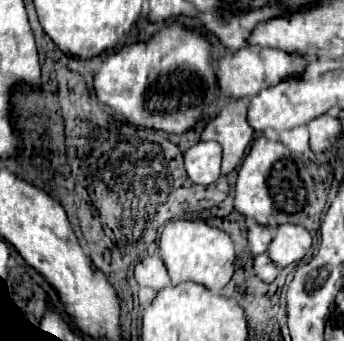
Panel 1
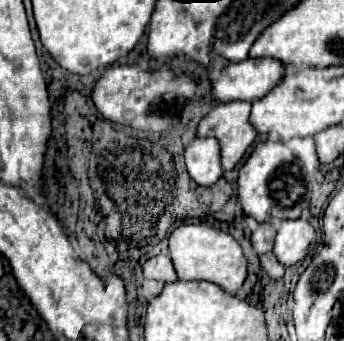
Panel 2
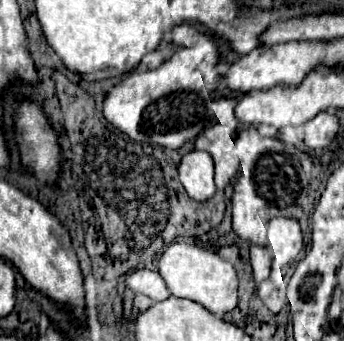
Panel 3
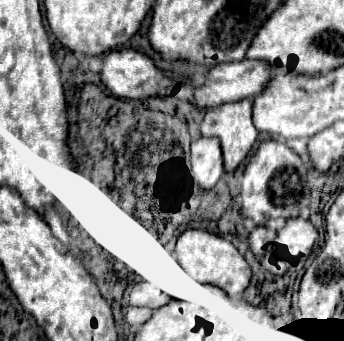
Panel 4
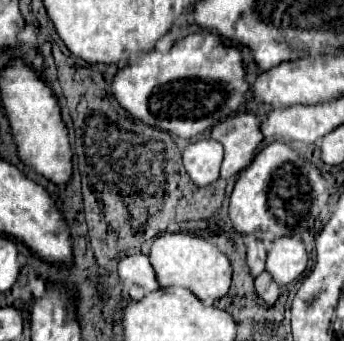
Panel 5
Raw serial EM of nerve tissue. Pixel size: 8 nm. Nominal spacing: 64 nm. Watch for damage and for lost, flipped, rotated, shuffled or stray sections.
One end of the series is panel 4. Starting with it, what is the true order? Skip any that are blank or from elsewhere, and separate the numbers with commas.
4, 2, 1, 3, 5

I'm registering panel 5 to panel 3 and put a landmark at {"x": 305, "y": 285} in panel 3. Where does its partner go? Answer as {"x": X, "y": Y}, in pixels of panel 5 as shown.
{"x": 310, "y": 296}

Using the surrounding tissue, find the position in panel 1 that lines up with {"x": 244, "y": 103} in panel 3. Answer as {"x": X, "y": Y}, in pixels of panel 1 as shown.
{"x": 257, "y": 107}

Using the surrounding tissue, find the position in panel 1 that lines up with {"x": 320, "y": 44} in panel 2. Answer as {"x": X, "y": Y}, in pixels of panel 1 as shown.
{"x": 311, "y": 42}

